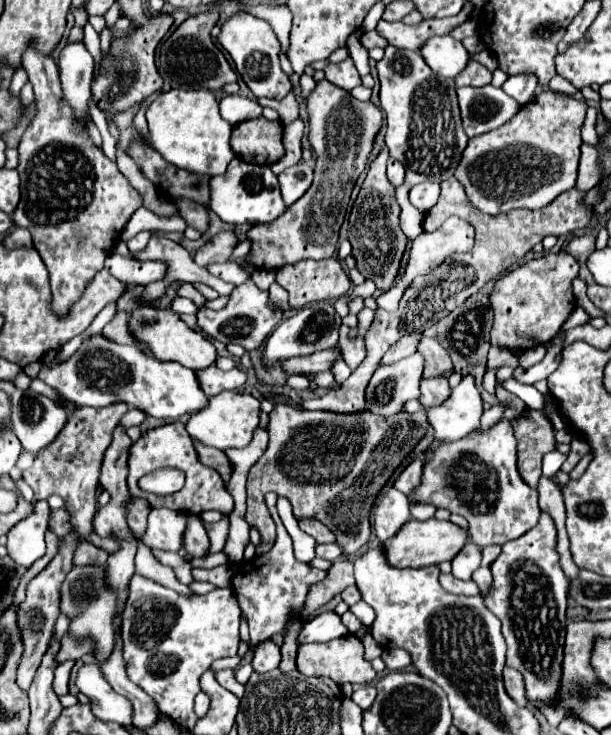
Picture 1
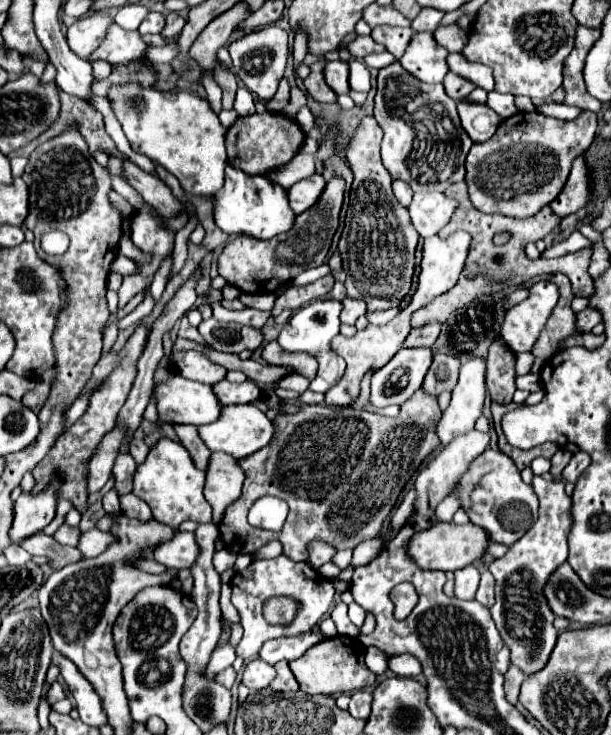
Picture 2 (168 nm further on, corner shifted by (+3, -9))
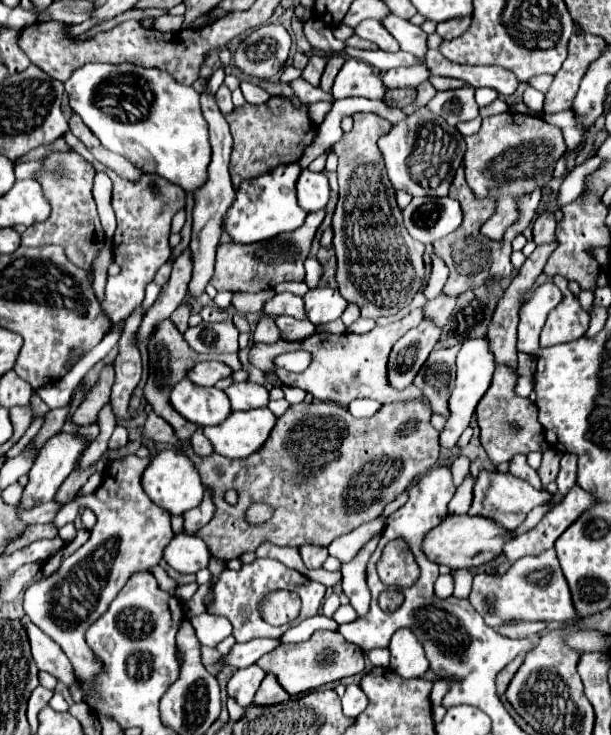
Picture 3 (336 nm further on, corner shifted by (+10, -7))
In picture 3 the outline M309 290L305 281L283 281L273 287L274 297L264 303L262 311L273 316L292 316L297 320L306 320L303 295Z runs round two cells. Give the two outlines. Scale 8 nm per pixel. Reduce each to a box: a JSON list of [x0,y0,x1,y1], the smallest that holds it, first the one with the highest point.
[[273,281,309,296],[262,292,306,320]]

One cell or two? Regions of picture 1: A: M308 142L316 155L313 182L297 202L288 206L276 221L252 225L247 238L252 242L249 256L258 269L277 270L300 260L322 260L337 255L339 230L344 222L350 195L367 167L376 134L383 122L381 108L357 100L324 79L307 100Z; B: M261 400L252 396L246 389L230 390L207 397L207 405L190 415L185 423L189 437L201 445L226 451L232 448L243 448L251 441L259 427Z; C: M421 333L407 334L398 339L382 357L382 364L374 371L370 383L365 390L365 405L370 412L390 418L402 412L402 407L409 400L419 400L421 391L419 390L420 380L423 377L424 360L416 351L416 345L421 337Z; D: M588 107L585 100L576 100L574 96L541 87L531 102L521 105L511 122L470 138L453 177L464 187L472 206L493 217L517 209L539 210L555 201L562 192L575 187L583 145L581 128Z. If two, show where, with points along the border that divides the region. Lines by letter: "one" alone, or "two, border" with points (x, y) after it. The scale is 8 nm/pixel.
A: one
B: one
C: two, border (416, 352), (402, 358), (389, 365)
D: one

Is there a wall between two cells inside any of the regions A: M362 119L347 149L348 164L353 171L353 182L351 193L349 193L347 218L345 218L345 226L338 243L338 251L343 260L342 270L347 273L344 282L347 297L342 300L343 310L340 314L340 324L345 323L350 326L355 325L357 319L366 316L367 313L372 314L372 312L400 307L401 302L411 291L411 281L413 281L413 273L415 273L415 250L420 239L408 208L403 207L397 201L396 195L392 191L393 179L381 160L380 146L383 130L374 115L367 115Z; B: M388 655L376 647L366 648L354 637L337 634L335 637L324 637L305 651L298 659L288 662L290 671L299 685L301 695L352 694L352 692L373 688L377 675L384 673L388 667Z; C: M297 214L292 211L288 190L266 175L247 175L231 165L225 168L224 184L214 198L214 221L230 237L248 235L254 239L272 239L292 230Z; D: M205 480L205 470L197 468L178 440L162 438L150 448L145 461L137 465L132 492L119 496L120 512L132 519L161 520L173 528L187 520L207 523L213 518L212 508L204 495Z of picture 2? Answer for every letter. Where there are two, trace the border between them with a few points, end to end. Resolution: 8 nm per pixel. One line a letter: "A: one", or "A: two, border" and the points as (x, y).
A: two, border (347, 297), (360, 298), (366, 304), (367, 312)
B: two, border (366, 648), (364, 653), (365, 664), (376, 675)
C: one
D: two, border (131, 492), (148, 506), (153, 517)

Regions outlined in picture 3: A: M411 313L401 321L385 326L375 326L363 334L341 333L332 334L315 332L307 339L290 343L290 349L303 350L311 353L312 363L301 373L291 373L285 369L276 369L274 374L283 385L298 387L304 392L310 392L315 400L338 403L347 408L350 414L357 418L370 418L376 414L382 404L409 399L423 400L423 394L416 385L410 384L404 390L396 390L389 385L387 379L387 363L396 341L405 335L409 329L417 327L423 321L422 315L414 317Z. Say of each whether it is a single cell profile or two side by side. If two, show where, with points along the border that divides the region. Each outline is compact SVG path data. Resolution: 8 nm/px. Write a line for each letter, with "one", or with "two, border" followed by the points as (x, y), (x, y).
A: two, border (381, 404), (375, 399), (357, 398), (352, 400), (347, 407)

